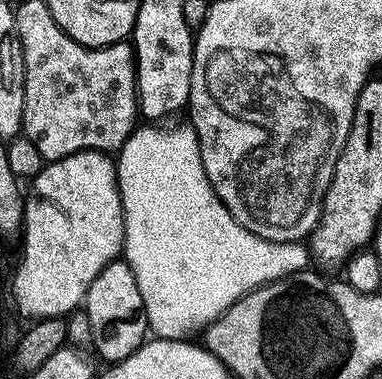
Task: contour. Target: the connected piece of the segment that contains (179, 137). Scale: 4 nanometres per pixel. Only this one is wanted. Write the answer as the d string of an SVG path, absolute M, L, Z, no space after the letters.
M142 125L134 132L134 136L122 146L120 154L117 156L118 165L118 184L122 194L122 204L126 214L126 246L124 248L125 262L130 264L132 273L136 273L136 285L140 285L140 293L144 296L144 305L148 313L150 330L160 339L180 339L194 337L194 334L205 332L206 328L211 327L218 318L232 305L239 303L243 297L250 295L253 291L258 291L262 287L277 285L291 277L298 276L302 271L307 270L312 263L312 255L309 250L305 251L302 243L270 243L266 239L261 239L258 235L253 235L244 225L232 217L232 213L220 201L220 197L214 191L212 181L204 169L204 161L200 153L200 141L194 132L193 126L174 127L171 131L165 131L162 125Z

